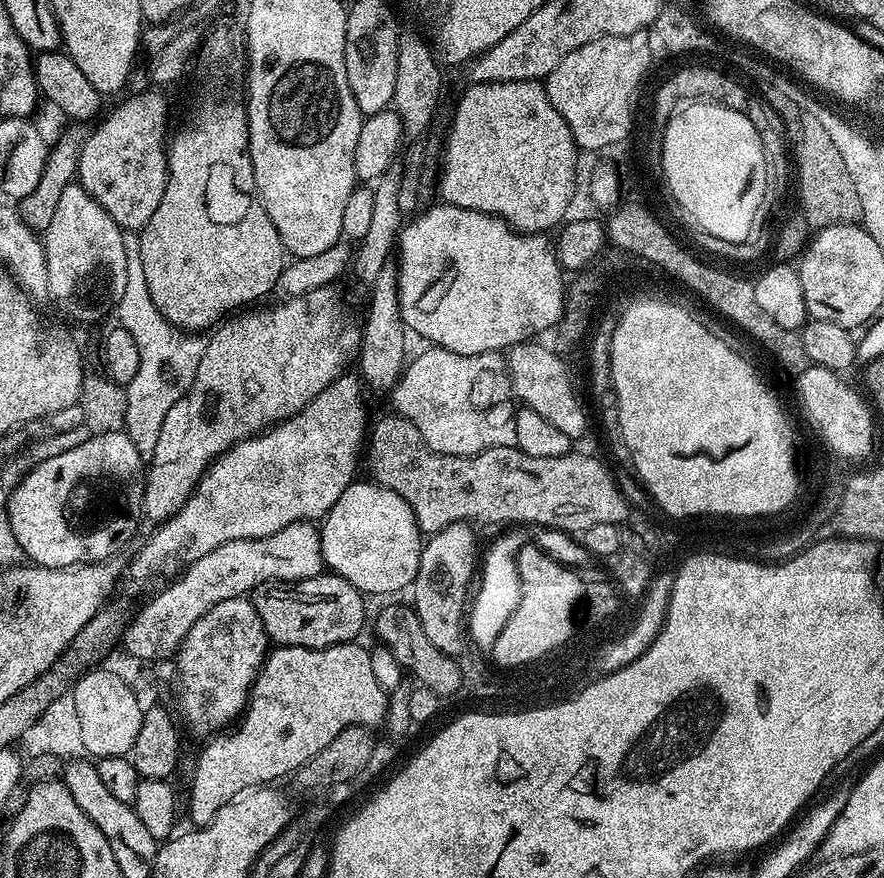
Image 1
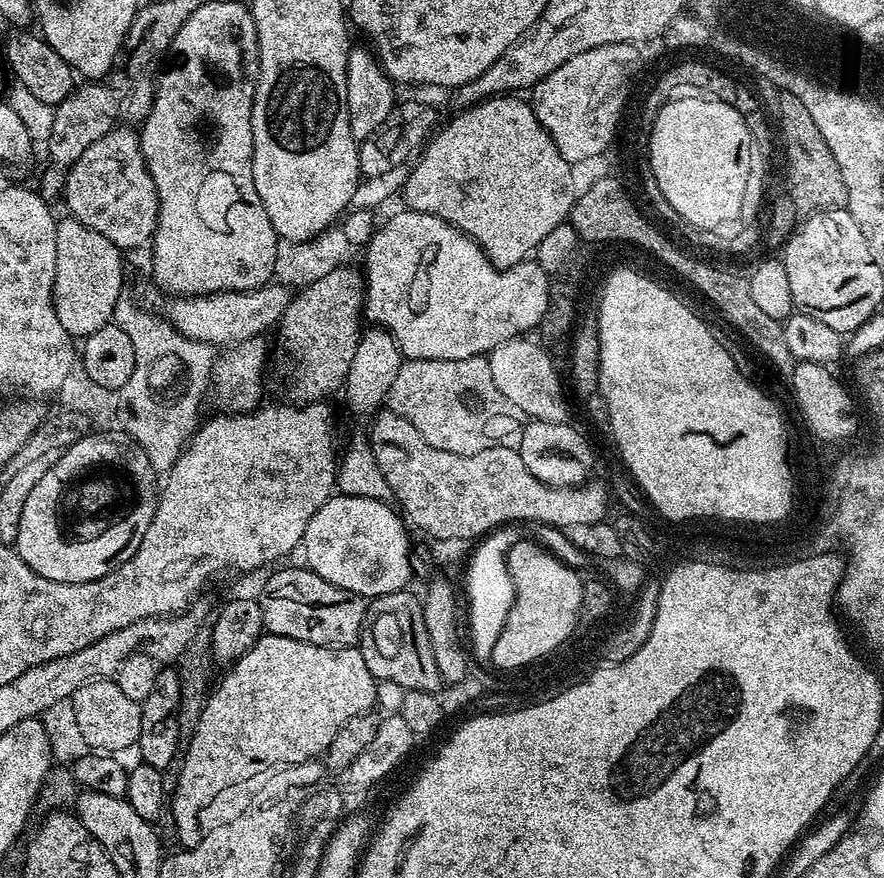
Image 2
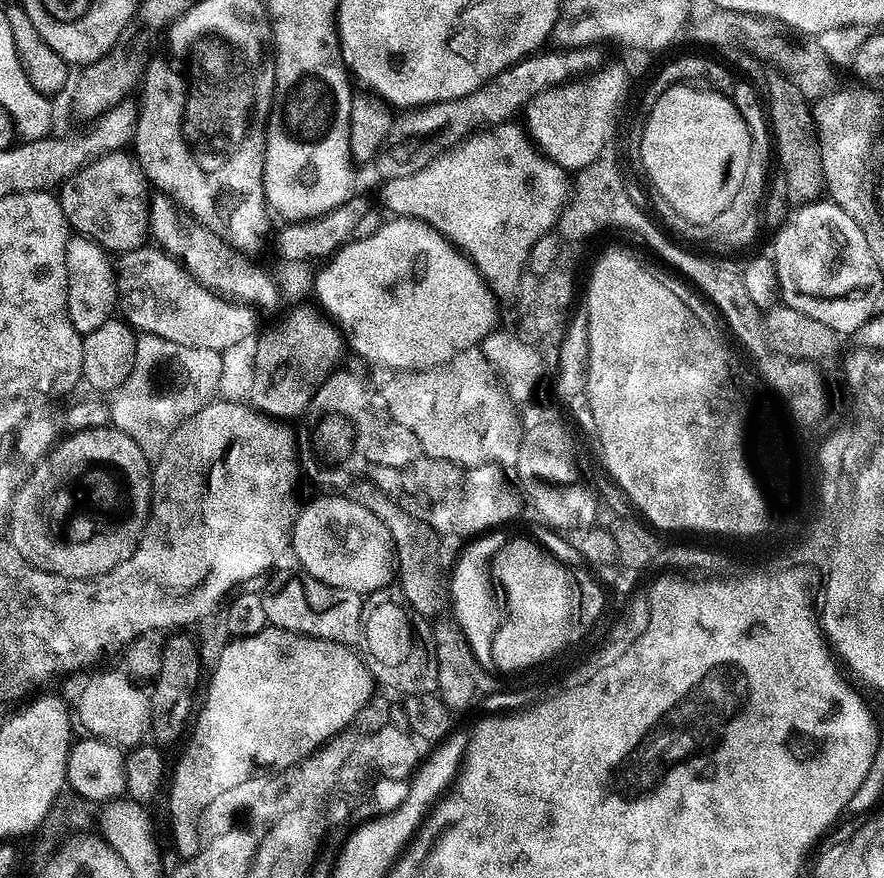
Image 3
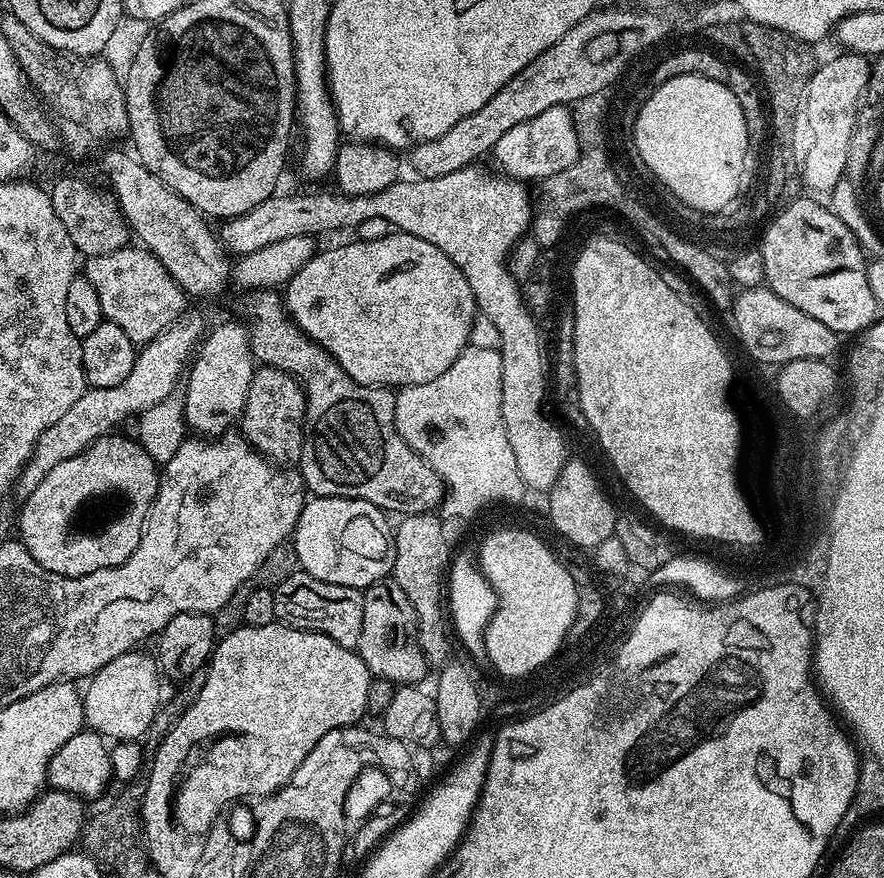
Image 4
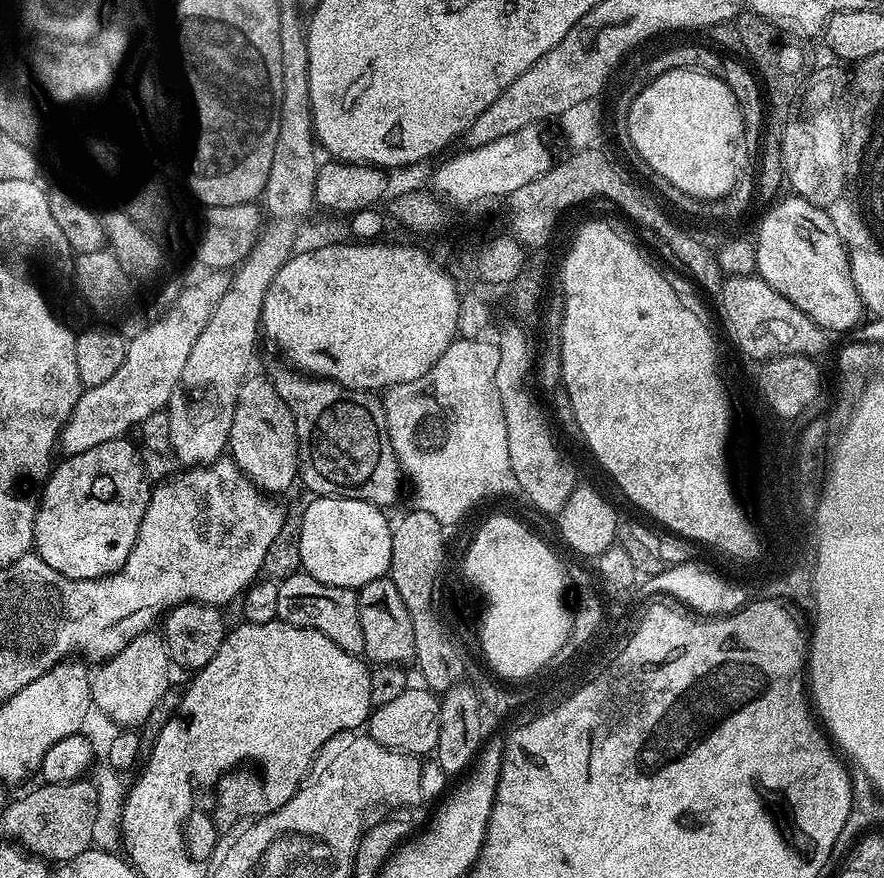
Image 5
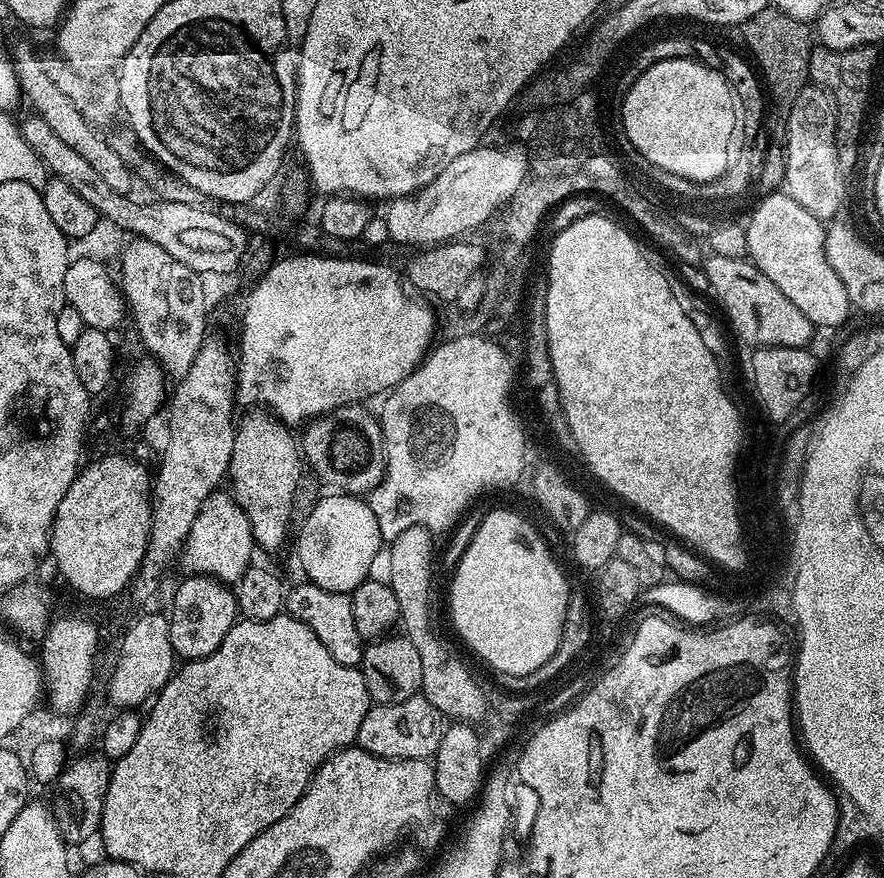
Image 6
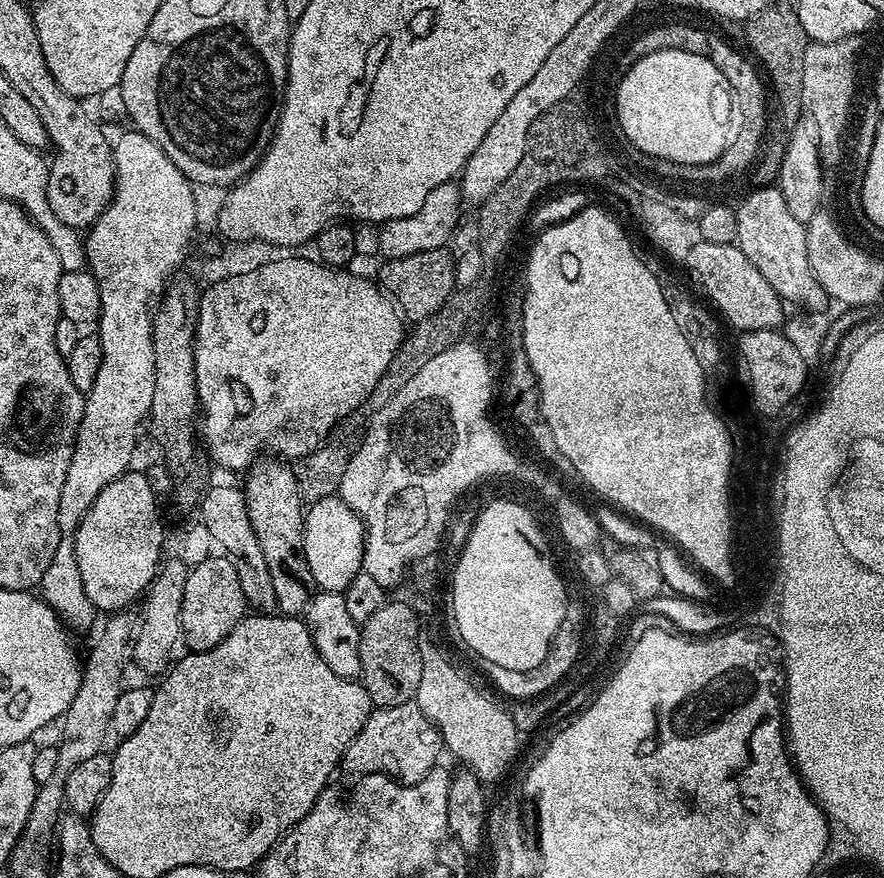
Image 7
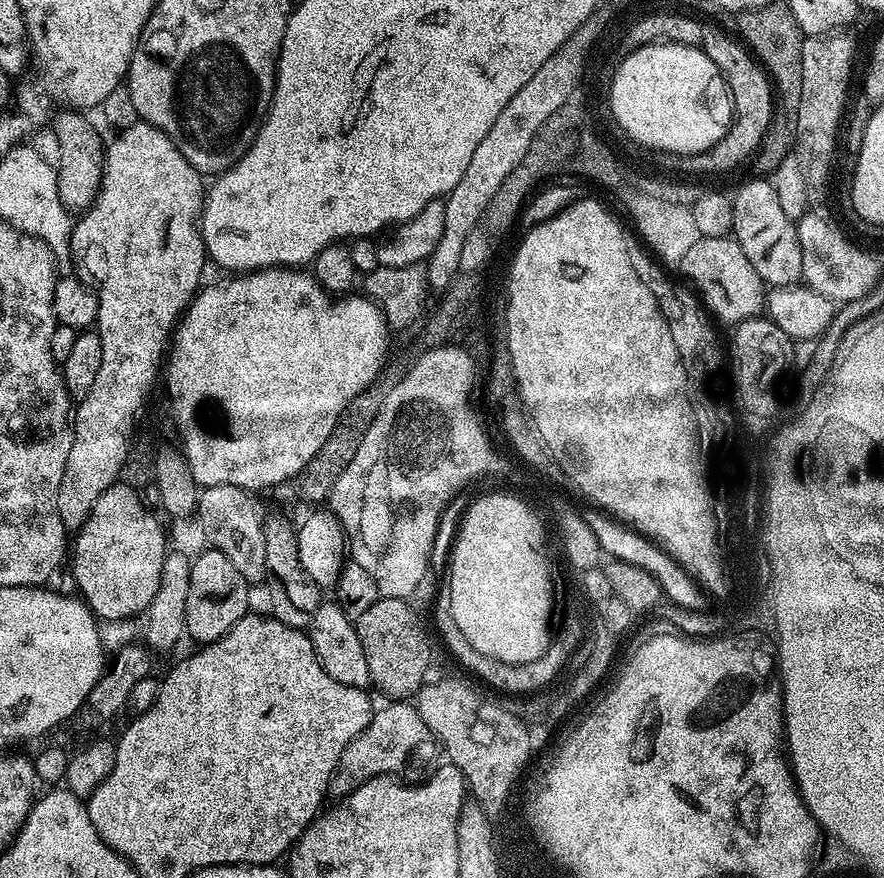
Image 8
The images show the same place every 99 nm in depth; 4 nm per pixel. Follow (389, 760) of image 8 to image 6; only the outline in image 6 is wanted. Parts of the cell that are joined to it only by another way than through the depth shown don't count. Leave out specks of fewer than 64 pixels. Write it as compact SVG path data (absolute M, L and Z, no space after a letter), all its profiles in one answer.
M422 694L406 702L372 704L362 726L358 726L356 744L363 750L387 760L428 760L435 757L442 742L446 718Z

